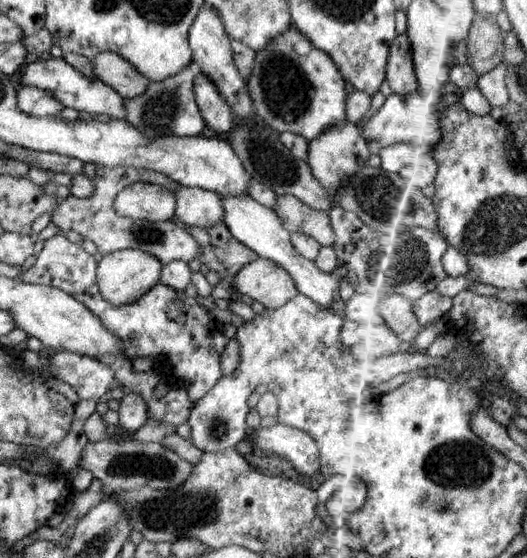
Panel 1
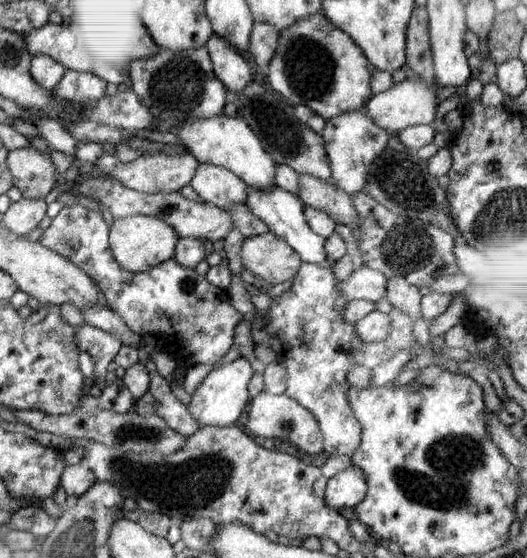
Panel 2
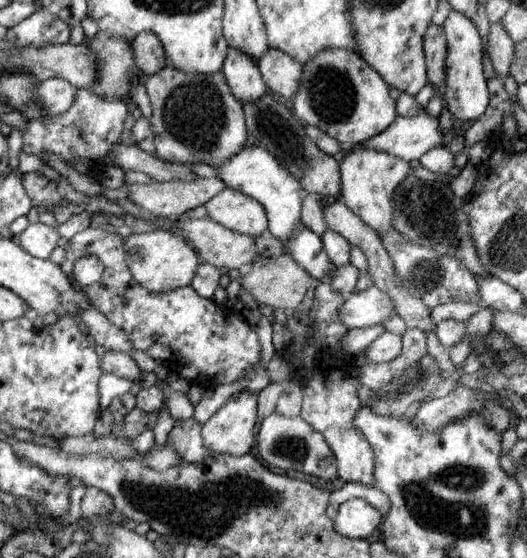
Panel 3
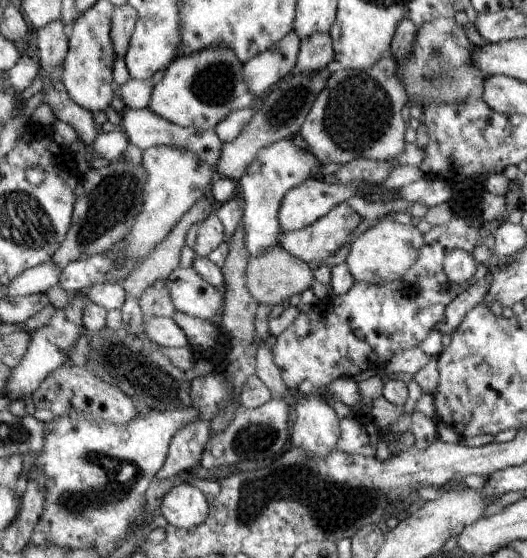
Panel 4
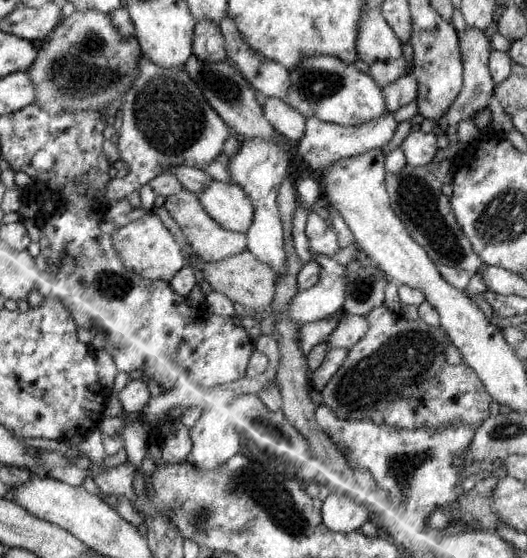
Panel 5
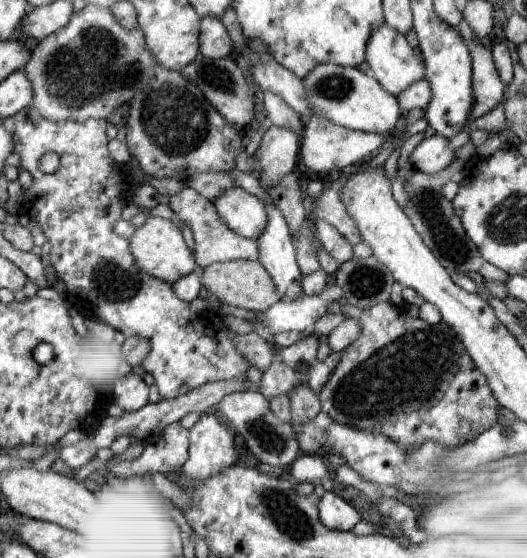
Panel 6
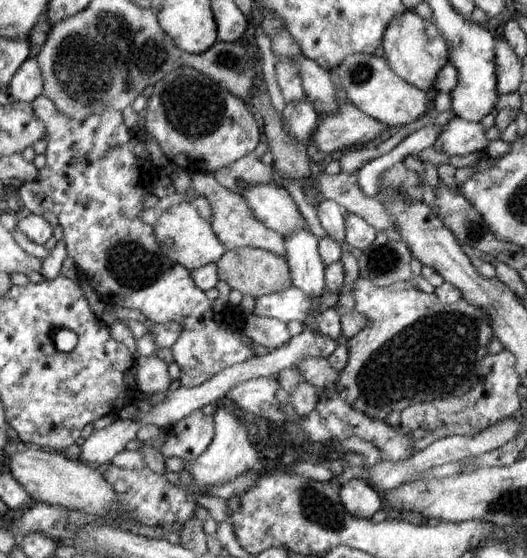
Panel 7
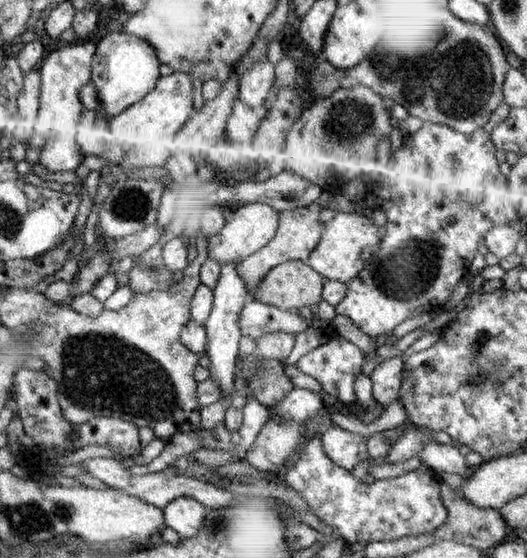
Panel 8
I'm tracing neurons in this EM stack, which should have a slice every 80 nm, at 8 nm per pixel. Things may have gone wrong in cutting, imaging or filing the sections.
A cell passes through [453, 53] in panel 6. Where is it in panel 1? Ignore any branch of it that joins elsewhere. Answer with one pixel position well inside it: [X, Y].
[425, 27]

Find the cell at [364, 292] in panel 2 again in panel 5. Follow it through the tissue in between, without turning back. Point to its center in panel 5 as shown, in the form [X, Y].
[328, 297]

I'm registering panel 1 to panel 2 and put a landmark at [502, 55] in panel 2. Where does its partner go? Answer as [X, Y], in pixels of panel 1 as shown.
[488, 61]

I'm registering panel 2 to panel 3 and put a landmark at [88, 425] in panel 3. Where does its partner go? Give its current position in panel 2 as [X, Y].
[75, 403]

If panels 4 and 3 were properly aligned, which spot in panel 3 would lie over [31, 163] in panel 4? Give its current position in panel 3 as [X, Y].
[521, 182]

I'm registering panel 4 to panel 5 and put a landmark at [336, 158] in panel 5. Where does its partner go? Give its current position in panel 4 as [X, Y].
[187, 160]

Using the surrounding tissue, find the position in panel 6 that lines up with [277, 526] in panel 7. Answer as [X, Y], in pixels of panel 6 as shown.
[255, 540]

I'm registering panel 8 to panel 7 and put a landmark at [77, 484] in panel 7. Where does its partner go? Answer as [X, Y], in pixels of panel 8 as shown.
[466, 494]

